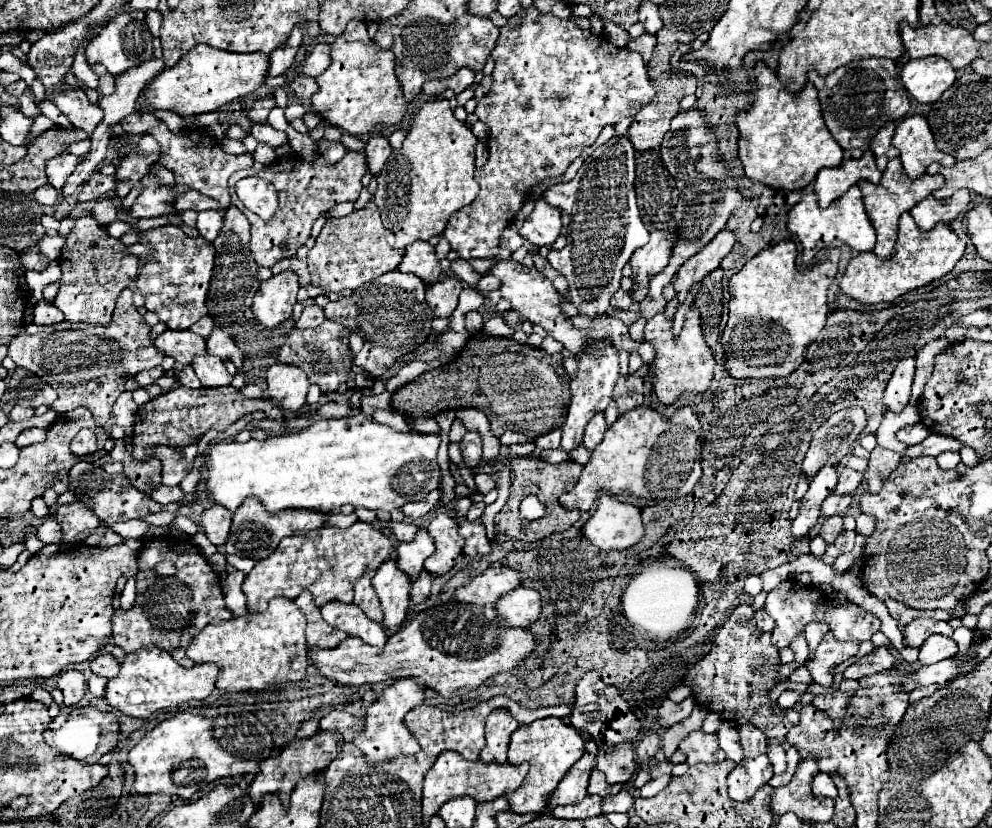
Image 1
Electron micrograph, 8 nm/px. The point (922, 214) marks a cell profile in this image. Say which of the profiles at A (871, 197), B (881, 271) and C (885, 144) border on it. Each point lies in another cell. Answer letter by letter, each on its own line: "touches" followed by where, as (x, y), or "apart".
A: touches (920, 202)
B: touches (920, 228)
C: apart

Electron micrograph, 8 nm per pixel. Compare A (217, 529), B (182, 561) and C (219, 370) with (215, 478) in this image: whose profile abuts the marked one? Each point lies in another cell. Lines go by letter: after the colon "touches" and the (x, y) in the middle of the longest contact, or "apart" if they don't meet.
A: touches (223, 506)
B: apart
C: apart

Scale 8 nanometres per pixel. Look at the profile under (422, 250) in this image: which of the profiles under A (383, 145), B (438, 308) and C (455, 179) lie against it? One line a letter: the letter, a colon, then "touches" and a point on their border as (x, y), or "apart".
A: apart
B: touches (436, 280)
C: touches (417, 240)

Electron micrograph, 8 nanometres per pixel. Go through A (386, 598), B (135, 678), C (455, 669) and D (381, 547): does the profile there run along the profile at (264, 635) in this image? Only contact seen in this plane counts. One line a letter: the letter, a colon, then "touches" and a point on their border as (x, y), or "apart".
A: apart
B: touches (217, 668)
C: touches (308, 656)
D: touches (269, 603)

